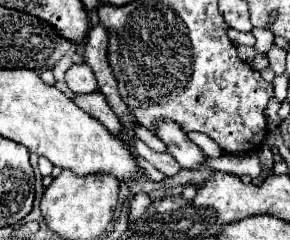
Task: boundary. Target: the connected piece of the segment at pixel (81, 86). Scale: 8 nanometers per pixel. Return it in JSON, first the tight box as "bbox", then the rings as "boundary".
{"bbox":[64,64,96,94],"boundary":[[[72,64],[66,70],[64,80],[66,80],[68,88],[76,94],[88,94],[88,92],[96,90],[96,78],[88,64]]]}

